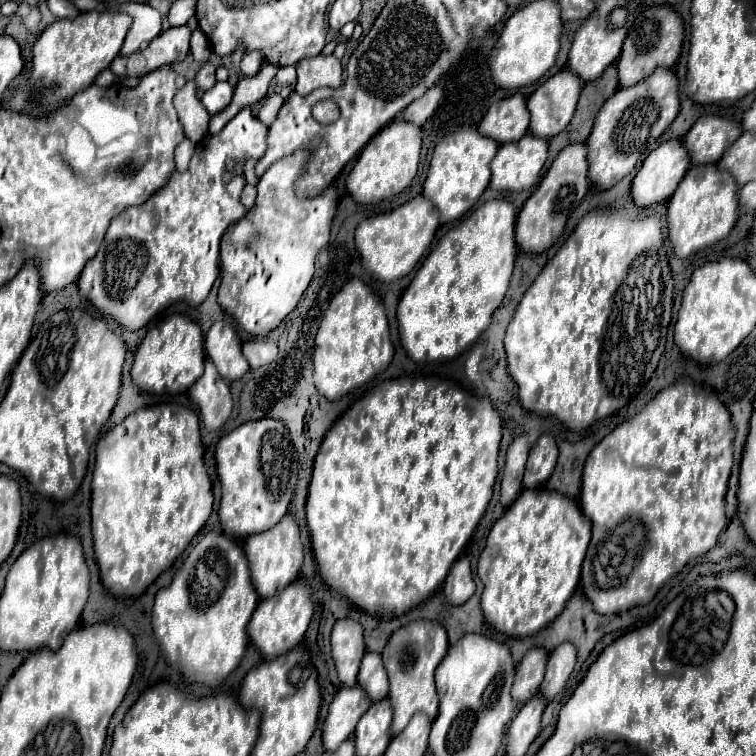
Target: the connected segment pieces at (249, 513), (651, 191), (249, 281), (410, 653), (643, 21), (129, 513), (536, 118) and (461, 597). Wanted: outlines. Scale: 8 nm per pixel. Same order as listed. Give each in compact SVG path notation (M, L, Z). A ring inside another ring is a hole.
M258 419L258 421L246 421L228 435L224 435L216 445L216 471L222 483L222 501L218 509L222 531L228 537L248 537L260 531L266 531L274 527L286 513L288 505L294 495L296 479L298 479L298 463L296 463L296 449L292 443L292 437L284 423L280 419Z
M672 139L654 149L642 163L632 181L632 201L638 209L648 209L654 203L668 201L682 177L690 169L690 157L682 149L680 139Z
M298 151L290 157L276 161L258 181L258 197L256 197L254 207L242 219L238 219L234 225L230 225L222 237L222 245L220 245L222 283L218 289L218 303L252 337L268 335L296 307L296 303L300 301L302 293L306 291L306 287L314 275L316 255L330 241L330 229L332 229L332 219L336 213L336 199L338 199L336 187L332 185L332 187L324 189L318 197L312 197L310 201L300 199L294 193L294 181L300 177L308 157L310 157L308 151ZM234 283L238 285L236 295L232 293Z
M412 621L392 633L388 639L382 659L390 679L388 699L394 709L394 719L390 731L394 735L402 733L402 729L410 723L414 713L426 713L430 719L438 713L438 693L434 685L434 671L448 653L448 635L446 629L438 621Z
M670 5L648 7L644 13L640 13L634 19L634 23L628 31L628 37L624 41L624 49L618 59L620 87L630 87L630 85L640 83L642 79L650 77L650 73L654 73L654 69L658 69L658 67L670 69L676 63L676 59L680 57L682 41L684 41L682 17Z
M152 405L128 415L96 443L96 467L92 479L92 537L106 593L114 597L140 597L162 571L184 553L212 511L212 483L202 461L200 419L182 405Z
M568 69L542 83L528 99L530 131L536 137L550 139L564 131L576 111L582 81Z
M460 557L452 565L452 569L450 569L450 573L448 573L446 581L444 581L442 591L444 591L446 599L452 605L462 605L474 595L474 589L476 587L474 587L474 579L472 579L470 559L468 557Z

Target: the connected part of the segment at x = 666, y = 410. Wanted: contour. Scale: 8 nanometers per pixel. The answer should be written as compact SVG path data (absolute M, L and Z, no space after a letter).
M682 379L682 381L676 381L674 385L662 389L638 415L620 423L610 435L606 435L592 449L592 453L588 455L586 465L584 465L582 495L580 495L582 513L592 523L592 541L590 541L590 549L582 563L582 581L580 583L582 583L582 591L584 591L586 599L594 605L596 613L602 613L602 615L620 613L624 609L648 605L654 599L654 595L658 593L658 589L670 577L680 573L690 559L696 559L704 553L708 553L716 545L718 535L726 523L724 495L726 495L726 485L728 485L728 477L730 477L730 469L732 469L732 437L734 437L734 427L730 425L730 413L722 405L722 401L718 401L718 395L706 387L694 385L690 379Z

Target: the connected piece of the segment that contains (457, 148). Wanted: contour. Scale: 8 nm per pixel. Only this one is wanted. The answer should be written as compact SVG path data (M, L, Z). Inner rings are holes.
M476 127L458 129L458 133L450 133L436 147L430 161L430 169L424 181L424 197L430 199L440 211L440 223L450 223L468 213L490 181L490 161L498 151L498 143L482 137Z

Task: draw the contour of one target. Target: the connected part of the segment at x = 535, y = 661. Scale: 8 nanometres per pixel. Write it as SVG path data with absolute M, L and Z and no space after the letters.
M530 649L522 663L516 667L516 679L512 685L512 699L516 703L530 701L542 683L544 671L546 671L548 653L544 649Z

